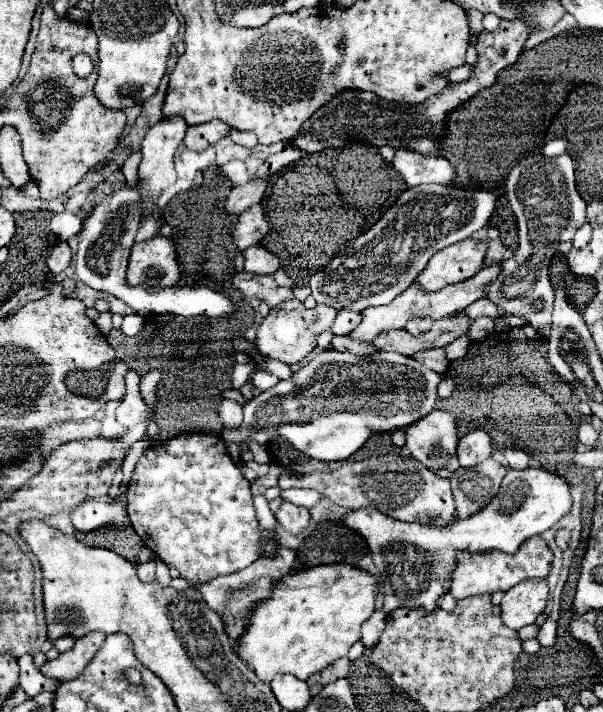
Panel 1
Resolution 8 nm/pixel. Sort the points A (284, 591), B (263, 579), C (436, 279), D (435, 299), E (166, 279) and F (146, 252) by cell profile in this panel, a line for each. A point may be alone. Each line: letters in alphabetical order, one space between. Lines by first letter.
A
B
C
D
E F

